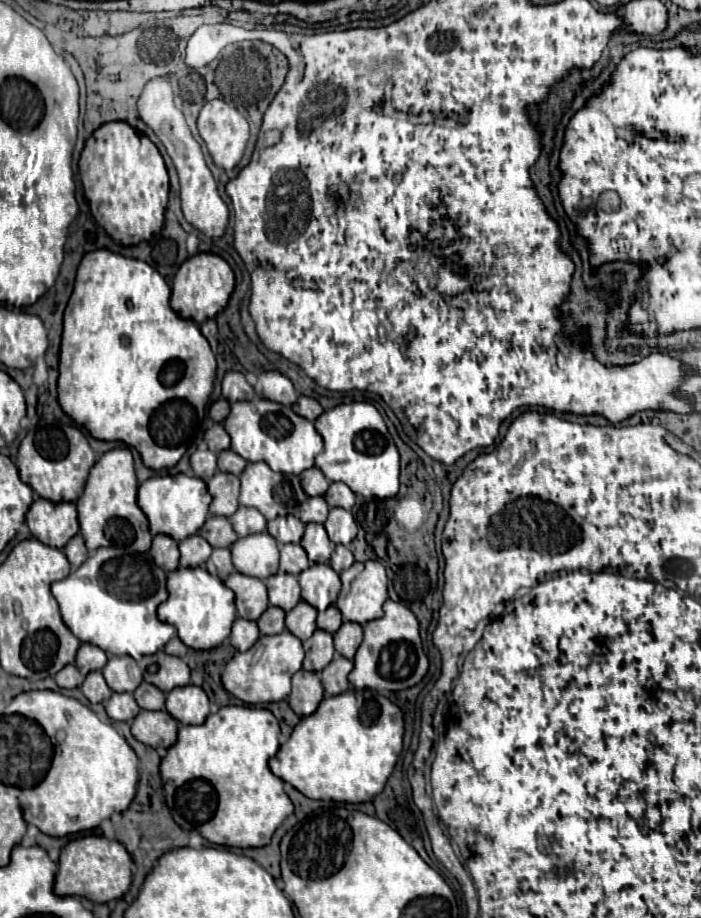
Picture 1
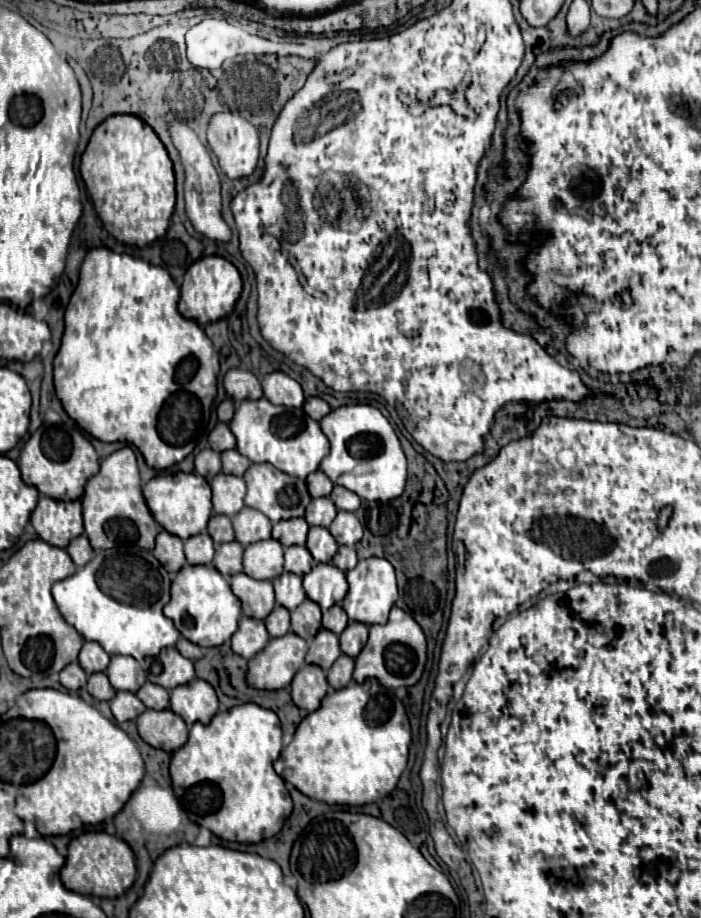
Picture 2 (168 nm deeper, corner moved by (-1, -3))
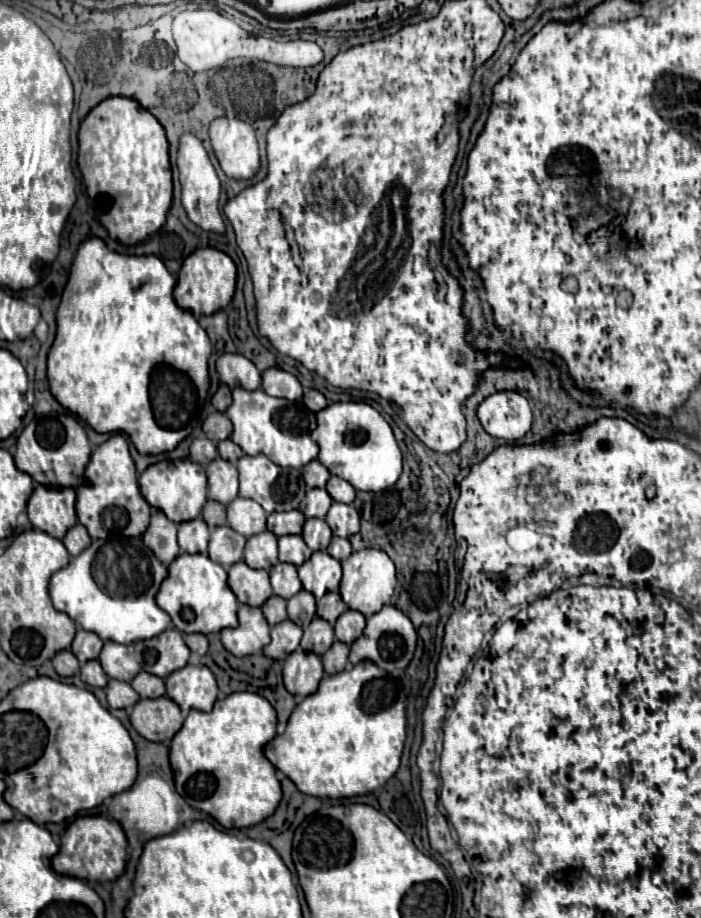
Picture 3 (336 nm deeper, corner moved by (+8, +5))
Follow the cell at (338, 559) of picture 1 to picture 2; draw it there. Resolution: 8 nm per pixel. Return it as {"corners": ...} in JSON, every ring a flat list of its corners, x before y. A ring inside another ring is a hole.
{"corners":[[342,545,340,549,338,549,338,553,334,555,334,559,332,559,332,563,338,567,338,569,342,569,342,571,348,571,348,569,352,569,354,565,356,565,356,551,352,549,352,547,346,547,346,545]]}

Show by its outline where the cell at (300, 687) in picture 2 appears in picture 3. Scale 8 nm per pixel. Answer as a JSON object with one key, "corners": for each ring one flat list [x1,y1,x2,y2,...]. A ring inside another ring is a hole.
{"corners":[[297,649,285,659,283,683,291,695,307,697,315,693,321,677,323,665,315,653,305,653,303,649]]}

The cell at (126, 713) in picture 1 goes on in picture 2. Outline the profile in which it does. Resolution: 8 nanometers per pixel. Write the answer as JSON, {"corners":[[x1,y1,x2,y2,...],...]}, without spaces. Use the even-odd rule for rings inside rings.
{"corners":[[118,691,116,697,110,701,110,709,112,709,112,715,118,723,122,721,130,721,130,719,136,719,140,713,144,713,146,705,130,691]]}

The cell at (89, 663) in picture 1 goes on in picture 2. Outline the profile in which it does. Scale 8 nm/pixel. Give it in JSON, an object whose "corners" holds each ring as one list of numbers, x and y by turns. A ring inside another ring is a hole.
{"corners":[[92,641,84,643,84,647,80,651,80,657,78,657,78,663,82,665,82,669,88,675,98,673,98,671,106,671,108,661,110,661,110,655,98,643,92,643]]}

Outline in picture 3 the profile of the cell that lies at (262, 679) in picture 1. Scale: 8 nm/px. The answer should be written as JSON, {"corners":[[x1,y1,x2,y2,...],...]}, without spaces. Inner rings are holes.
{"corners":[[285,619,277,623,275,627,271,627,271,643,263,649,263,655,269,659,283,661,289,653,293,653,299,647,301,635,303,635,301,627,293,625,293,621]]}

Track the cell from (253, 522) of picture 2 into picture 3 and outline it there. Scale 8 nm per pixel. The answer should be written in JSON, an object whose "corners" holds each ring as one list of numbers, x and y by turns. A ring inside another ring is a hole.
{"corners":[[237,497,227,505,227,525,245,537,265,531,265,519,263,507,253,499]]}

